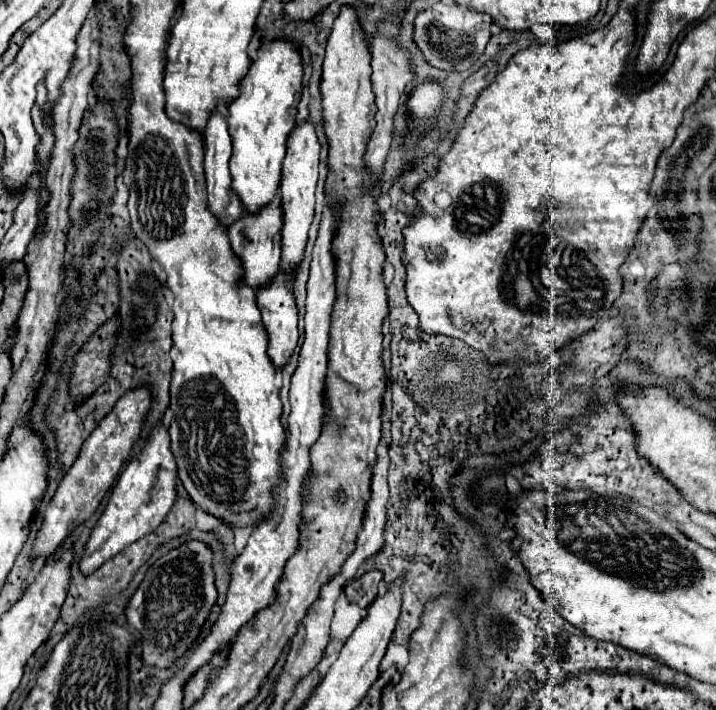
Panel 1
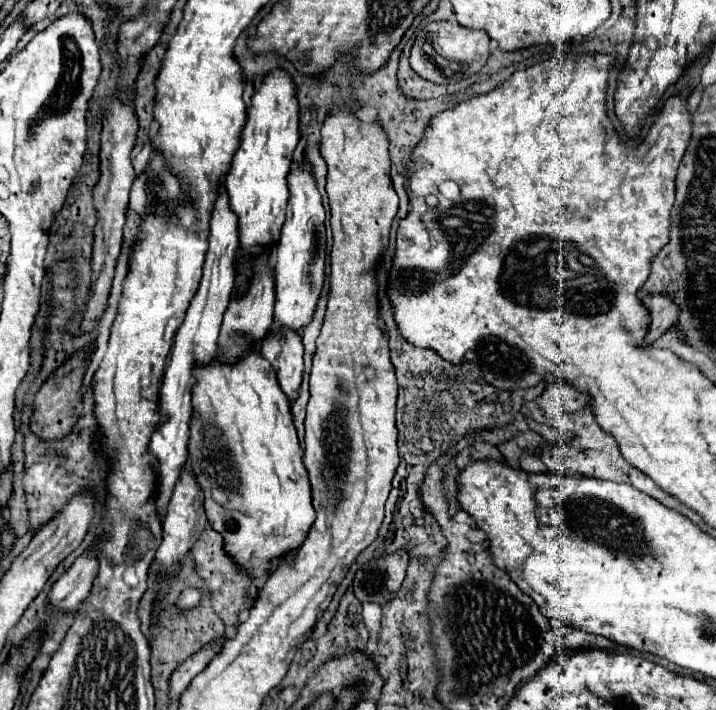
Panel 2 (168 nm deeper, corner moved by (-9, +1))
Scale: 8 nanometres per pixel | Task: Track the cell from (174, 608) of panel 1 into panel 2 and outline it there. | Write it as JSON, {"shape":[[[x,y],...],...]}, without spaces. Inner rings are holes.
{"shape":[[[184,588],[184,590],[180,592],[180,596],[178,596],[176,606],[178,606],[180,610],[190,610],[190,608],[198,606],[204,596],[206,596],[206,594],[204,594],[202,590],[198,590],[198,588]]]}

